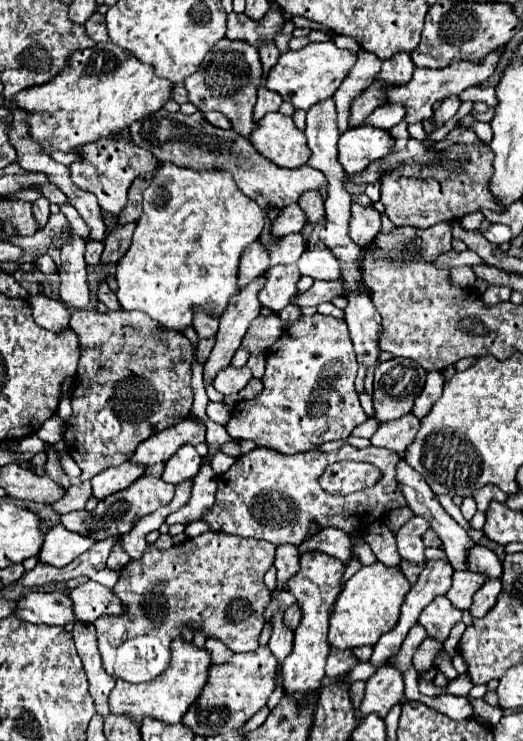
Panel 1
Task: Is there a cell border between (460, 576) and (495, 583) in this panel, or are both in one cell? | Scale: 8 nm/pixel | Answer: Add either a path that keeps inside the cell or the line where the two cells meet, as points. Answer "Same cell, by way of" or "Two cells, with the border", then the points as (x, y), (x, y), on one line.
Two cells, with the border (469, 611), (470, 603), (472, 603), (472, 597), (477, 593), (477, 590), (479, 590), (479, 588), (481, 588), (481, 586), (488, 579)

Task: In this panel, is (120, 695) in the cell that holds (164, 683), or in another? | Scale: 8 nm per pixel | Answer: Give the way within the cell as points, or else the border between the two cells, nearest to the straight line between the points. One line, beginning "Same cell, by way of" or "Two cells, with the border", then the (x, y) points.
Same cell, by way of (127, 700)

